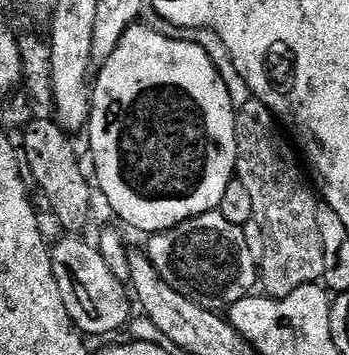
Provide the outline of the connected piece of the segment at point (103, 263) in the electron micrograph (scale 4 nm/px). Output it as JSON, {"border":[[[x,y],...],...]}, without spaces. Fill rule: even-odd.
{"border":[[[65,237],[69,239],[63,239],[60,241],[59,244],[54,244],[54,246],[51,247],[51,264],[53,265],[53,277],[57,277],[57,289],[61,289],[61,301],[65,301],[65,309],[69,313],[69,317],[72,319],[73,322],[75,322],[76,327],[79,328],[80,332],[84,336],[90,337],[90,335],[111,335],[114,333],[114,331],[119,331],[128,326],[129,320],[132,318],[133,312],[131,312],[131,303],[133,307],[133,299],[130,294],[127,295],[125,292],[123,292],[123,283],[121,280],[118,279],[117,276],[115,276],[115,271],[113,268],[110,267],[109,264],[107,264],[107,259],[105,256],[102,255],[101,252],[98,251],[97,248],[94,247],[91,243],[86,243],[85,240],[81,239],[83,237]]]}

